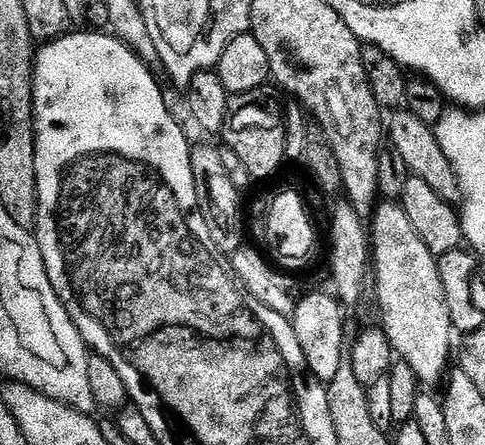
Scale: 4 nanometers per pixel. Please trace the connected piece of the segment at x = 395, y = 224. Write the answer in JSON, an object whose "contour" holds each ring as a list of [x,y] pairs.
{"contour":[[[401,207],[391,213],[375,212],[372,217],[372,269],[378,272],[378,309],[382,312],[380,328],[386,332],[390,347],[401,360],[410,364],[415,376],[445,378],[446,364],[451,364],[452,326],[444,303],[438,262],[412,231],[408,215]]]}

